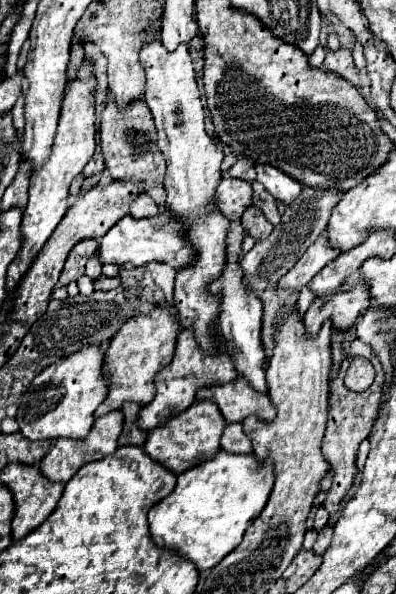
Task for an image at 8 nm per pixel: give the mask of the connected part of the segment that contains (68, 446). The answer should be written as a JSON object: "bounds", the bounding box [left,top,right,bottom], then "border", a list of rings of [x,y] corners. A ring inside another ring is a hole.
{"bounds":[39,410,123,482],"border":[[[113,410],[101,418],[95,420],[91,432],[87,434],[87,438],[83,440],[69,440],[69,438],[59,438],[59,442],[53,442],[49,454],[41,460],[39,468],[43,472],[43,476],[47,476],[49,480],[53,482],[67,482],[83,464],[87,462],[93,462],[93,460],[101,460],[105,458],[107,454],[111,454],[119,444],[119,434],[123,430],[123,412],[121,410]]]}

